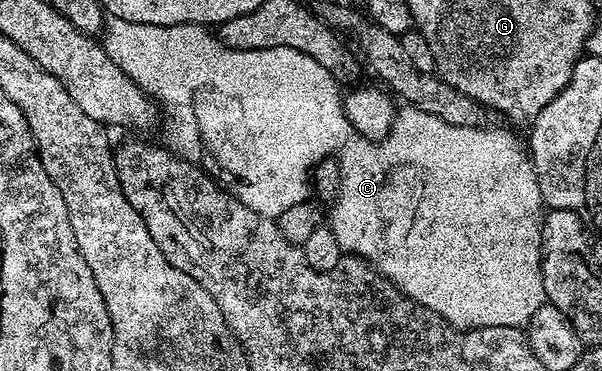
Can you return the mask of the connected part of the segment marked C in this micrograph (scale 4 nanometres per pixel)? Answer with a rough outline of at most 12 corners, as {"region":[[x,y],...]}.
{"region":[[109,17],[279,218],[335,158],[332,234],[457,330],[545,305],[546,203],[506,130],[356,133],[294,48]]}

